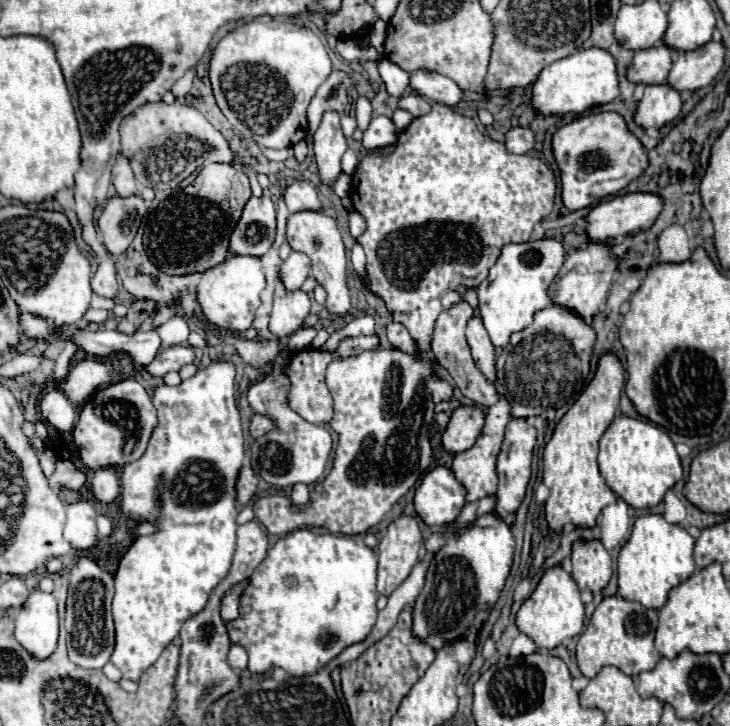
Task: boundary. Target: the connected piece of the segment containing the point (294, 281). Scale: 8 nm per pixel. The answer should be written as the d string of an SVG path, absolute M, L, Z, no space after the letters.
M294 251L280 267L280 275L282 275L282 281L286 285L288 291L294 291L294 289L300 289L304 279L310 275L312 271L312 263L310 263L310 257L304 255L304 253L298 253Z

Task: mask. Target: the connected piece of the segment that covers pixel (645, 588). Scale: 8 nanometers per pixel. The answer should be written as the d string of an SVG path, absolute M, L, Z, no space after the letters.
M644 515L638 517L632 529L628 543L620 549L617 558L618 590L617 594L628 601L636 601L646 609L660 611L668 593L684 583L696 571L694 557L694 539L680 525L670 525L662 515Z

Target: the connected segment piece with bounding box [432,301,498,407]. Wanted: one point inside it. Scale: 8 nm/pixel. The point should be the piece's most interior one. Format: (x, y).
(449, 345)

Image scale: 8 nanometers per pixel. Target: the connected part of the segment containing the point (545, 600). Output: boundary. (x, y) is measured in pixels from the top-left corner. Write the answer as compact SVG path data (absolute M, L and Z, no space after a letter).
M562 567L548 569L542 575L536 591L524 601L524 605L516 613L516 625L536 643L538 649L554 649L566 639L578 635L584 625L584 603L580 601L580 591L574 579Z

